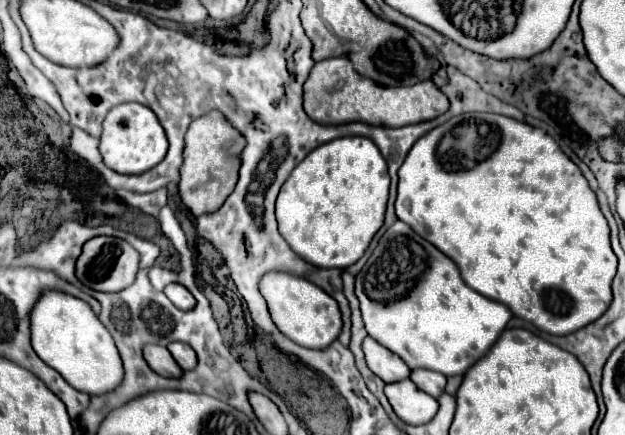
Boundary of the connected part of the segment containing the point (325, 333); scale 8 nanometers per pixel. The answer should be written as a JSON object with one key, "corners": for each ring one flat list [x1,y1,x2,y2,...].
{"corners":[[270,271,260,279,260,293,268,303,274,325,294,343,308,349,322,349,340,335,342,319,336,299,332,299,326,291,306,281,304,277,292,275,288,271]]}

